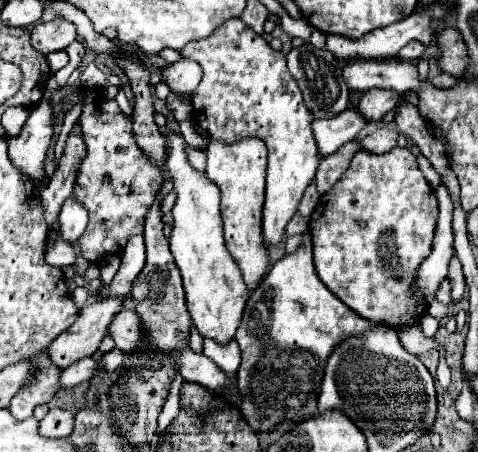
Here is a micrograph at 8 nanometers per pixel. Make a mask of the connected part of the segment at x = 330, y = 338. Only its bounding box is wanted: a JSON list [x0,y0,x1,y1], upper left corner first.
[235,232,385,426]

